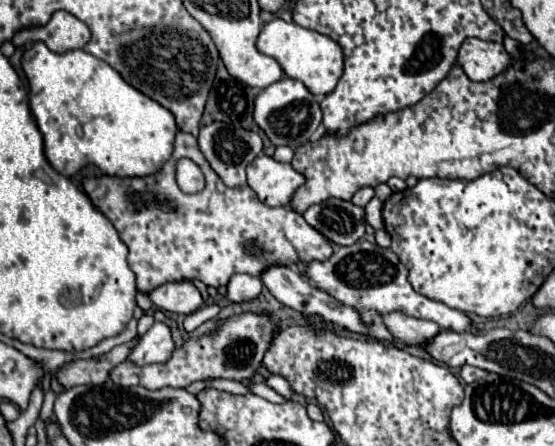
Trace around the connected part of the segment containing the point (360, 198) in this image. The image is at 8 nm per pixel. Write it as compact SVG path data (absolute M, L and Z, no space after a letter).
M360 187L360 191L356 191L356 195L352 197L352 203L360 205L360 207L366 207L372 197L374 197L374 189L372 187Z

